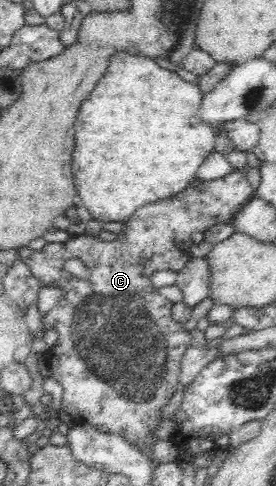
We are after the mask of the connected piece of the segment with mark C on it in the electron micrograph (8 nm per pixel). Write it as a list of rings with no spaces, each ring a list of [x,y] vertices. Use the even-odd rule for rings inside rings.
[[[235,170],[233,173],[223,176],[214,181],[198,182],[194,184],[192,182],[184,191],[177,193],[173,198],[162,200],[148,206],[141,207],[136,211],[130,219],[125,222],[125,226],[122,229],[122,233],[118,234],[116,241],[101,241],[99,237],[90,237],[87,234],[76,235],[70,241],[66,243],[47,243],[47,245],[40,250],[32,250],[28,246],[22,246],[19,250],[19,257],[30,268],[32,275],[38,280],[41,285],[56,285],[64,290],[64,297],[61,301],[55,305],[44,317],[43,325],[45,329],[55,329],[58,333],[57,341],[50,347],[50,357],[52,357],[49,368],[51,369],[51,379],[63,387],[63,398],[61,403],[61,409],[72,418],[73,424],[88,424],[94,426],[98,431],[102,433],[117,433],[120,434],[128,443],[131,443],[134,447],[142,451],[144,448],[149,448],[153,451],[155,444],[160,440],[156,436],[156,430],[159,423],[164,417],[162,417],[163,407],[166,402],[173,396],[173,393],[180,386],[179,376],[180,364],[184,351],[190,346],[190,336],[184,326],[173,318],[172,306],[173,303],[166,299],[163,295],[157,292],[157,288],[152,284],[152,274],[159,270],[181,270],[187,263],[187,259],[183,256],[190,250],[192,246],[191,236],[194,233],[206,232],[208,229],[212,229],[212,226],[231,223],[234,217],[234,213],[242,207],[242,203],[246,203],[250,197],[255,193],[255,189],[247,179],[247,175],[244,172]],[[68,258],[80,258],[80,261],[90,268],[91,276],[88,281],[70,277],[70,275],[64,271],[64,264]]]

